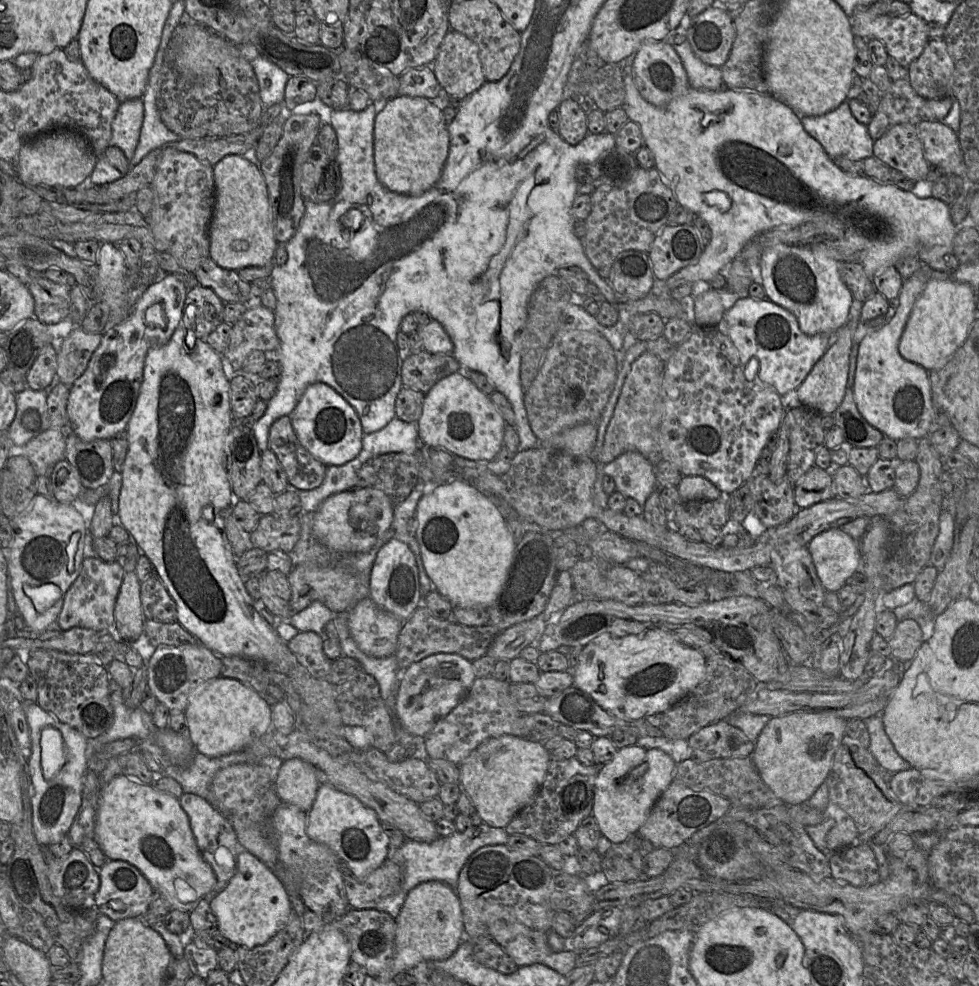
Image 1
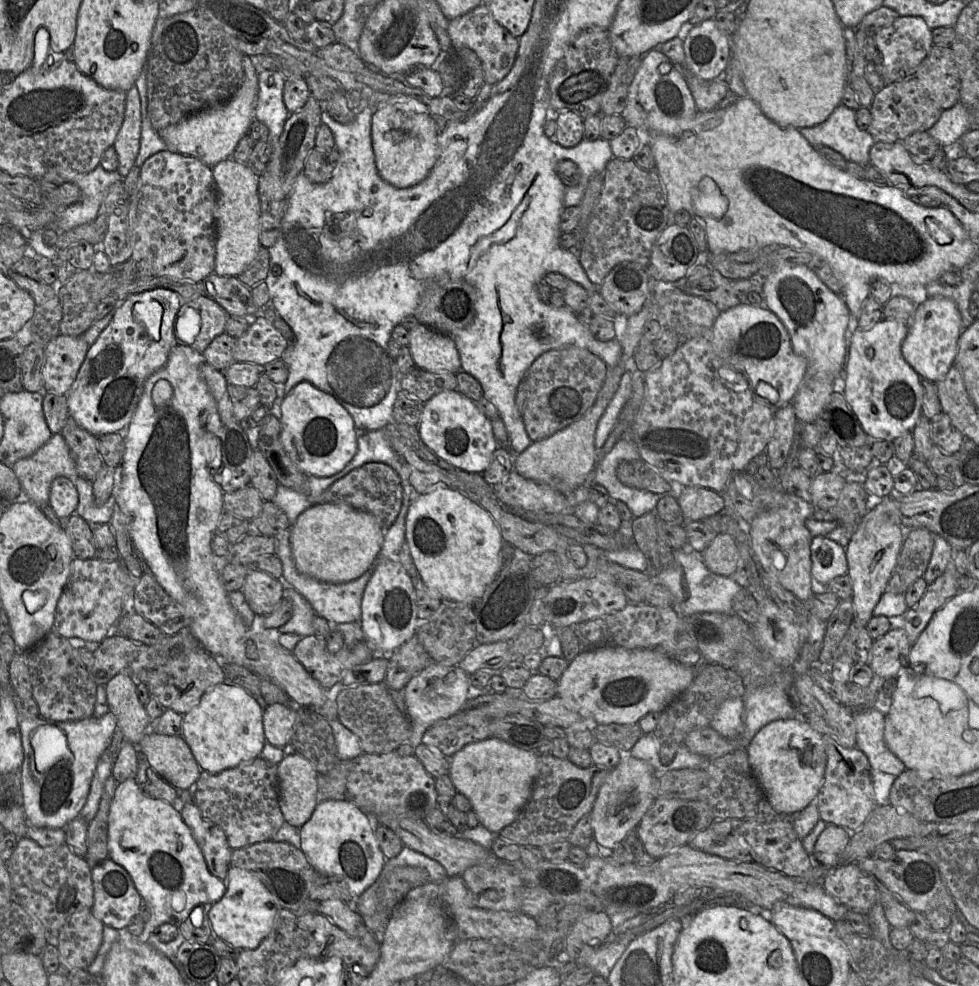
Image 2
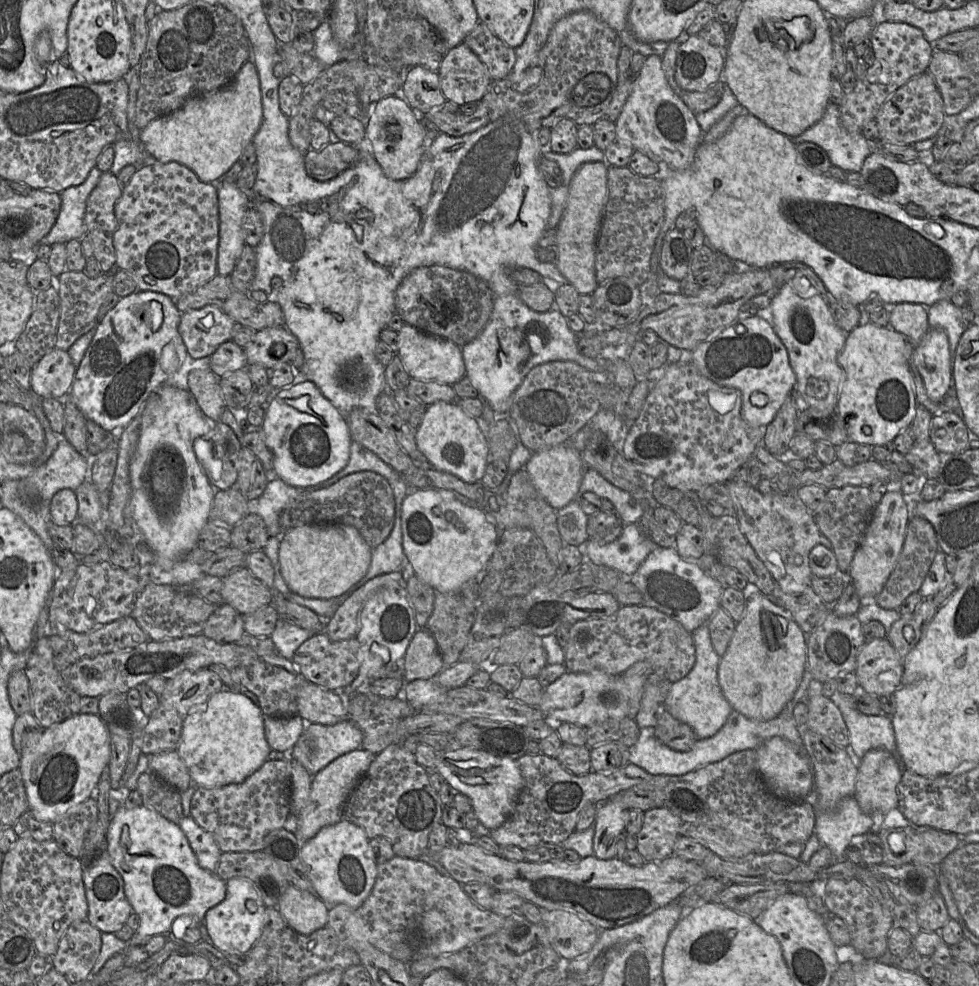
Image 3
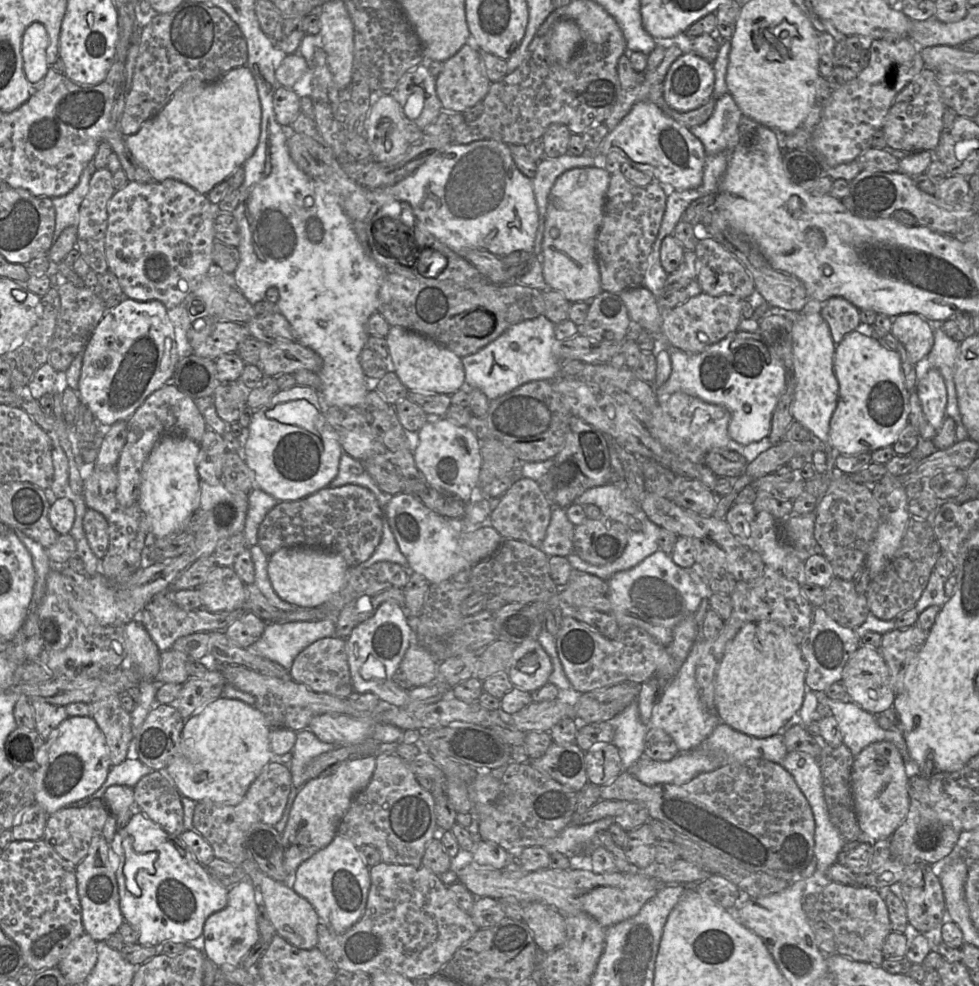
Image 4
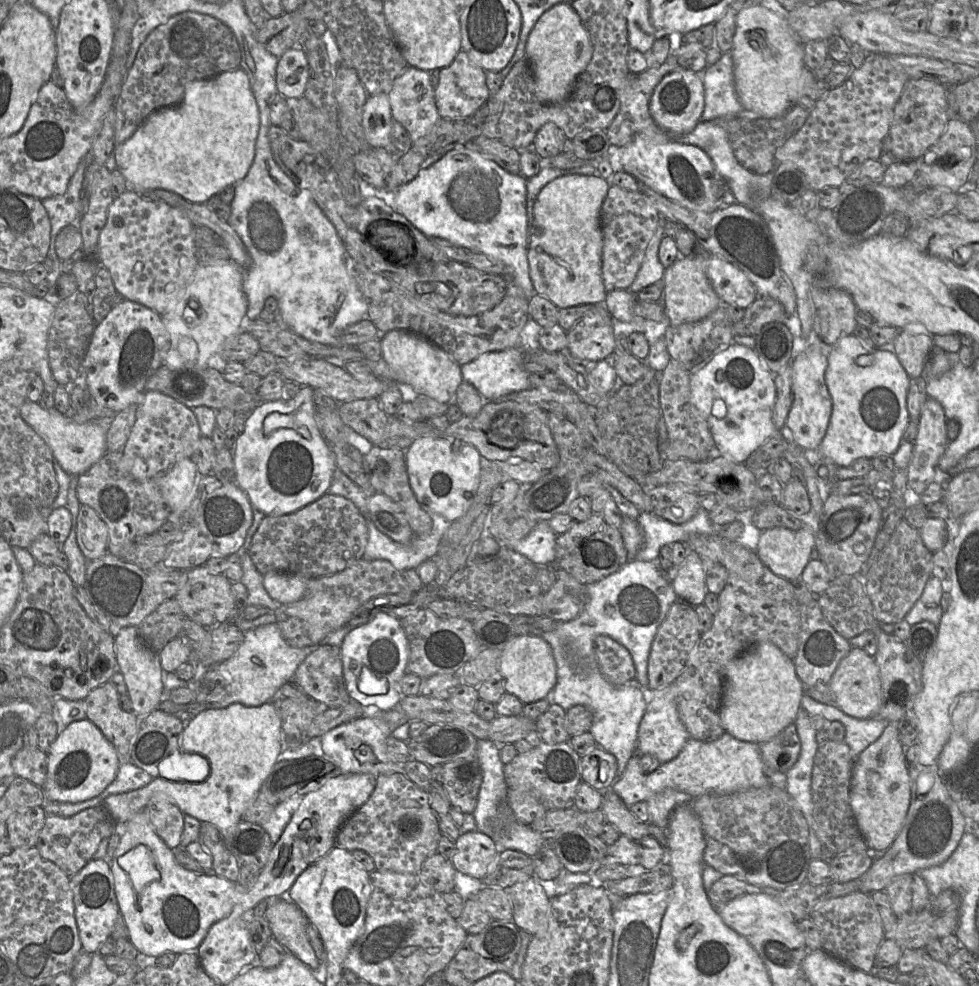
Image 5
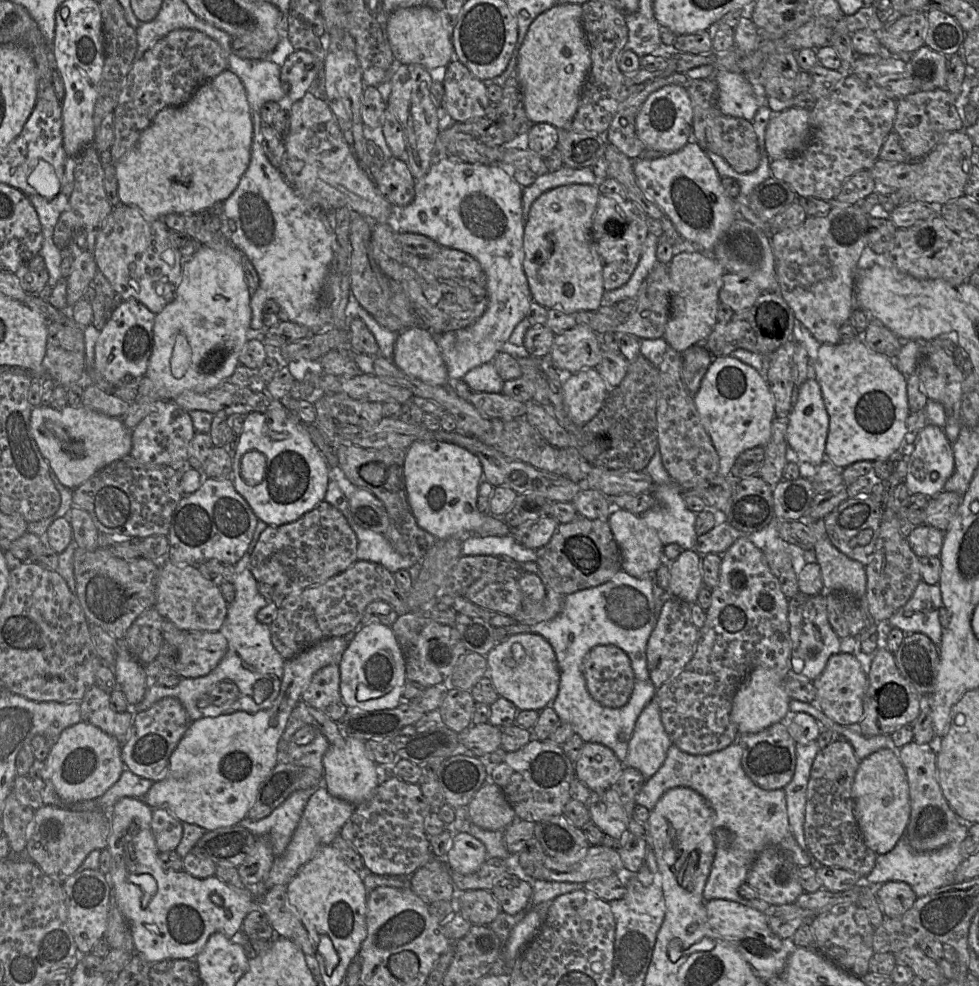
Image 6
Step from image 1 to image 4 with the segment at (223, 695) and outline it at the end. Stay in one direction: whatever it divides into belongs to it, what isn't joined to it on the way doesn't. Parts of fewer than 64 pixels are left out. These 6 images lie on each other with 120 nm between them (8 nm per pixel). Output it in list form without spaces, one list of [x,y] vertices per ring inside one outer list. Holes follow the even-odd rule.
[[[217,698],[185,719],[177,753],[165,768],[182,796],[195,802],[240,803],[250,785],[270,762],[271,726],[254,706],[238,699]]]

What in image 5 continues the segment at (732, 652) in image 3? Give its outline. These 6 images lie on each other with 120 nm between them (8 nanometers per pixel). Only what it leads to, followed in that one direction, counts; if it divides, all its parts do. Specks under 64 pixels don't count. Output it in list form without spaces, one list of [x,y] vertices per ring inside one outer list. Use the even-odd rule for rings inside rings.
[[[758,642],[731,660],[725,670],[721,722],[731,736],[761,744],[793,724],[801,707],[805,686],[796,674],[794,659],[771,642]]]

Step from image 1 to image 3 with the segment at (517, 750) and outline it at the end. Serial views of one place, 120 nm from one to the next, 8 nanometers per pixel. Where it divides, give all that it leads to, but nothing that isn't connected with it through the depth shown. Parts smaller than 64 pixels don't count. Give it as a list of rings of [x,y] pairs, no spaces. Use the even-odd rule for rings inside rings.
[[[469,747],[437,753],[436,772],[448,782],[454,792],[462,793],[471,800],[472,811],[480,824],[489,830],[500,827],[508,819],[523,785],[516,760]]]

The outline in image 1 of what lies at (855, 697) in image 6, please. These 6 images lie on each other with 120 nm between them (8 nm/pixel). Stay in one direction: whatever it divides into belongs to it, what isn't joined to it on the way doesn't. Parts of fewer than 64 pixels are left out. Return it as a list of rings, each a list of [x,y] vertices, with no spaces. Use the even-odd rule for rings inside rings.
[[[900,621],[893,635],[888,639],[891,658],[901,663],[912,661],[923,642],[923,631],[918,622]]]

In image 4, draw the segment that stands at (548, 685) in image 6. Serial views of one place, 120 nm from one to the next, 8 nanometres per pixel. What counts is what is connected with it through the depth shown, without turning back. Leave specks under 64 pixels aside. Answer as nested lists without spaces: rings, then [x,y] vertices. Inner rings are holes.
[[[527,640],[516,645],[507,673],[515,688],[532,694],[548,683],[551,659],[538,640]]]

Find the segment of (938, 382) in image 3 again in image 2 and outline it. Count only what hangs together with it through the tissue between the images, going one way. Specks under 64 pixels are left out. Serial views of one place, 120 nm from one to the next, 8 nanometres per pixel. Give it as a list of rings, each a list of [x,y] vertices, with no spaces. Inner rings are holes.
[[[943,296],[930,297],[916,305],[908,333],[902,343],[902,355],[921,379],[937,383],[955,363],[963,329],[961,314],[952,299]]]

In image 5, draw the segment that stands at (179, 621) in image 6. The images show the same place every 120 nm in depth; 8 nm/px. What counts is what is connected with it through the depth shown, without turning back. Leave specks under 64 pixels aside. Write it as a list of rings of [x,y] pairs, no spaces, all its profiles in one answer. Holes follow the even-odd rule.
[[[206,566],[187,571],[186,583],[174,598],[187,619],[208,629],[229,622],[235,615],[236,602],[232,583],[223,574],[212,574]]]

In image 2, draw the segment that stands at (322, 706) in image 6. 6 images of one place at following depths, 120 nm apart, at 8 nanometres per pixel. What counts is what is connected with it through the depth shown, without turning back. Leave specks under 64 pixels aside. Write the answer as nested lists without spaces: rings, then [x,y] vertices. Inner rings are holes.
[[[316,635],[302,637],[292,652],[324,688],[341,682],[349,669],[373,658],[373,648],[367,641],[343,645],[340,651],[331,653],[327,649],[326,639]]]

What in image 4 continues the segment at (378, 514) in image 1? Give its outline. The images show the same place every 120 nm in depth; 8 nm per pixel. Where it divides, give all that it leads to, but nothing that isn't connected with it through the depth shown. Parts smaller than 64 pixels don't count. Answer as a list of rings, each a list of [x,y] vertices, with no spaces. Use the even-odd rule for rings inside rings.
[[[312,547],[282,548],[268,558],[268,577],[277,595],[301,607],[319,607],[344,585],[350,567],[338,554]]]

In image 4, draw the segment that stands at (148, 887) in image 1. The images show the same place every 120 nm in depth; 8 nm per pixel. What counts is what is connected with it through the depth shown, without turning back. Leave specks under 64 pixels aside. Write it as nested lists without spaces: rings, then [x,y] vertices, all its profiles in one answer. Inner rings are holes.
[[[102,834],[93,839],[87,856],[76,866],[76,879],[84,931],[96,942],[106,941],[118,933],[125,920],[120,909],[116,872],[110,863],[110,844]]]

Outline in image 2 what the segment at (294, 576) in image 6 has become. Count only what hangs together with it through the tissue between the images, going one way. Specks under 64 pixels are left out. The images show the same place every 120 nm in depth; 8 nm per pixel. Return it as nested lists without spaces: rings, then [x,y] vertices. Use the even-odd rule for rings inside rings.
[[[380,462],[366,463],[353,469],[347,475],[334,482],[316,500],[315,504],[321,503],[345,503],[354,509],[372,514],[386,531],[396,520],[402,505],[402,485],[399,475],[387,464]]]

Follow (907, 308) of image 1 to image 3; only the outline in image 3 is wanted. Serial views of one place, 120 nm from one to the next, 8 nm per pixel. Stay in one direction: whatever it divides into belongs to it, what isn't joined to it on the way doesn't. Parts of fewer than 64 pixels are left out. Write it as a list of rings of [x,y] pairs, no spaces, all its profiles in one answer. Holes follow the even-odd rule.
[[[872,322],[858,325],[847,334],[845,346],[839,355],[842,385],[837,411],[845,421],[849,441],[878,446],[893,442],[903,429],[911,426],[918,405],[910,370],[911,345],[909,339],[890,326],[880,327]]]

